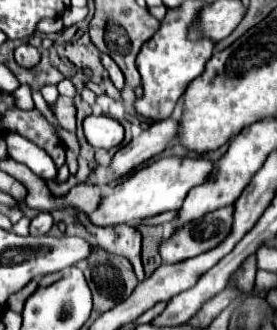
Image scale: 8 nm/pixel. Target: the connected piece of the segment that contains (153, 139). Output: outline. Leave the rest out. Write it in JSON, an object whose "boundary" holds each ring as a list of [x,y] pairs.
{"boundary":[[[159,120],[153,122],[147,130],[143,130],[137,138],[133,138],[127,146],[119,148],[111,158],[109,166],[97,166],[87,176],[85,184],[91,186],[107,186],[111,182],[119,182],[123,176],[133,172],[137,166],[147,162],[165,150],[169,142],[175,140],[179,132],[177,120]]]}

